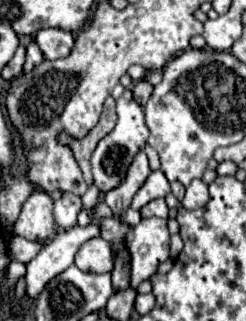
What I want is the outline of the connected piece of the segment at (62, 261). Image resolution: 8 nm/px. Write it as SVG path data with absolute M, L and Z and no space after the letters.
M98 224L60 230L48 244L42 246L38 256L26 264L26 294L30 298L36 298L54 276L74 264L78 248L94 236L100 236Z

